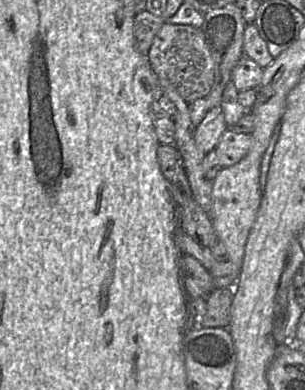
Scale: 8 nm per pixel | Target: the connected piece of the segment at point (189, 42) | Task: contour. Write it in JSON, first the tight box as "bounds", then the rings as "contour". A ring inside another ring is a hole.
{"bounds":[148,21,215,103],"contour":[[[166,21],[153,39],[148,60],[159,81],[172,86],[188,103],[205,98],[214,85],[215,61],[201,28]]]}

